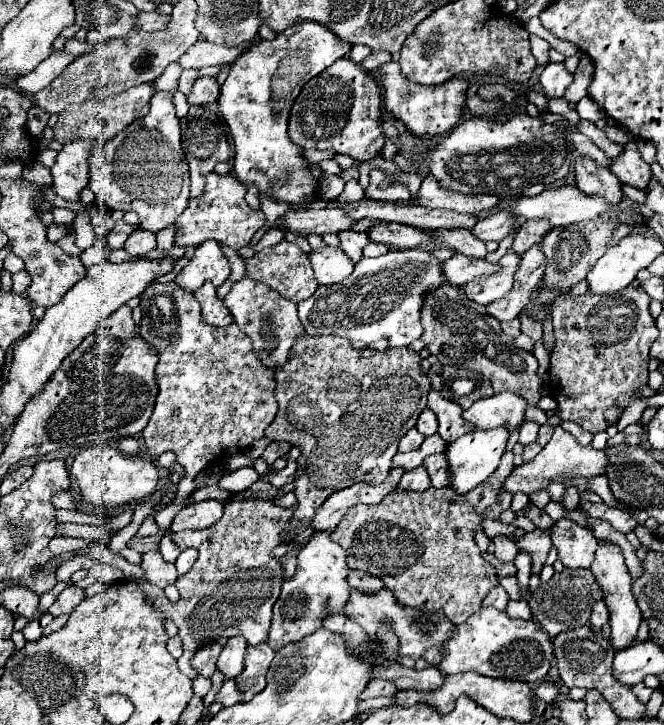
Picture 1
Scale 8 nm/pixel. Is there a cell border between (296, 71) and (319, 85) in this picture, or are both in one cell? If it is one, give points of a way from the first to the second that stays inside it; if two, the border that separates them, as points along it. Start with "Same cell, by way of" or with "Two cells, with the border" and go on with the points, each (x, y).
Two cells, with the border (301, 149), (289, 139), (287, 133), (288, 116), (296, 96), (299, 95), (309, 79), (319, 75), (321, 71), (335, 63), (337, 59), (348, 56)

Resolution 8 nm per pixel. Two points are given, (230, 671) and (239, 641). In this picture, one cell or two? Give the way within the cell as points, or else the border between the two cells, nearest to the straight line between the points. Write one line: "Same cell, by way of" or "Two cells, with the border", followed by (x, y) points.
Same cell, by way of (233, 656)

